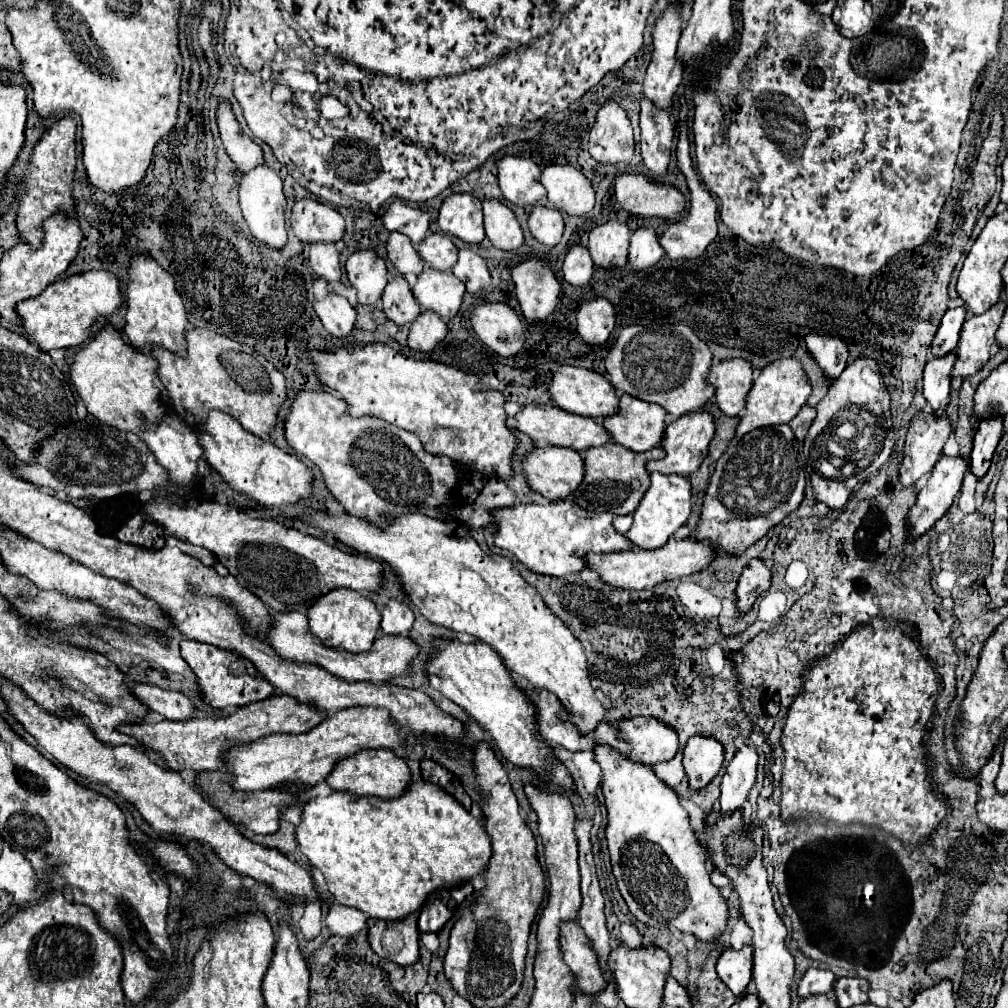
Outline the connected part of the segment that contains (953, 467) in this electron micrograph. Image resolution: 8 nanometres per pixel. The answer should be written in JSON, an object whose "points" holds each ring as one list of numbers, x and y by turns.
{"points":[[942,456,942,460,936,462,928,484,918,492,918,500,908,514,910,534,914,538,928,532,936,524,936,520,948,512,956,494,962,488,966,472,966,456]]}

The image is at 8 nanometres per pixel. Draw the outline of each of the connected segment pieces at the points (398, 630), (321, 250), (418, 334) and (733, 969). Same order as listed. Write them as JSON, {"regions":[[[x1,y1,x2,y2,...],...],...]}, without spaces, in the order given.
{"regions":[[[392,600,382,610,380,628,382,628,384,634,402,634,402,636,406,636,412,628,412,622,414,622,414,612,406,604,402,604,398,600]],[[324,242,312,244,310,246,310,268,330,284,340,282,342,268,340,268,336,244,324,244]],[[422,312,410,328,408,346,418,352,432,352,448,336,448,326,434,312]],[[744,946,740,952,732,948,724,950,722,956,718,958,716,970,736,998,744,996,752,980,752,948]]]}

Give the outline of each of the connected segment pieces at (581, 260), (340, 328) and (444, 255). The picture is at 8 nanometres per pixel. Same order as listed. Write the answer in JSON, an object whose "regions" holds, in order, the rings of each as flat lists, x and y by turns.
{"regions":[[[572,246,562,264,564,280,572,286,588,286,594,274,594,264,584,246]],[[330,294,324,300,316,300,316,314,332,336,348,336,356,328,358,312,344,296]],[[430,234,424,242,416,246,416,252,430,268,440,272,450,272,458,256,458,248,452,244,448,236,442,234]]]}

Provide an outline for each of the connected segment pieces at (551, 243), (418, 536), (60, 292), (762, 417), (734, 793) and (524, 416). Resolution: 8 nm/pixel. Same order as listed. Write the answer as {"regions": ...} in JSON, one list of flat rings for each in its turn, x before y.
{"regions":[[[536,204,530,218,528,218,528,228,540,244,544,244,548,248,554,248,560,242,562,230,564,230,562,214,556,208]],[[324,512,312,514,306,522,294,520,294,524,310,524,322,532,334,532,340,542,360,554,388,562,400,576,410,602,416,604,426,620,490,644,502,656,508,670,520,674,536,688,554,692,570,712,564,720,574,722,582,734,592,732,606,720,604,706,594,698,580,642,546,608,542,596,514,572,512,562,506,556,484,554,466,528,458,526,452,530,444,520,424,514,398,516,386,528,378,528,356,516,332,516]],[[88,270,50,284,40,296,20,302,16,312,24,320,28,338,36,342,40,350,50,352,52,348,74,348,84,344,92,336,92,326,98,318,112,316,120,304,120,278,108,270]],[[798,358,774,360,772,364,764,366,760,370,760,376,754,380,754,386,752,386,752,390,748,394,748,402,746,402,746,414,742,416,742,420,738,424,736,436,742,438,744,434,748,434,754,428,790,422,800,412,800,408,806,404,810,394,812,394,812,384]],[[742,744,732,758,732,762,726,768,726,774,722,776,722,794,720,794,720,806,722,814,730,814,736,810,742,810,742,804,746,802,754,780,756,780,756,768,758,768,758,754,754,748]],[[530,404,530,406,524,406,516,414,516,422,518,422,518,430,524,432,524,434,528,434,538,444,566,446,566,448,572,448,576,452,584,452,588,448,594,448,594,446,610,442,608,432,604,432,604,426,598,420,564,412,562,408,556,408,554,404,544,404,544,406]]]}

